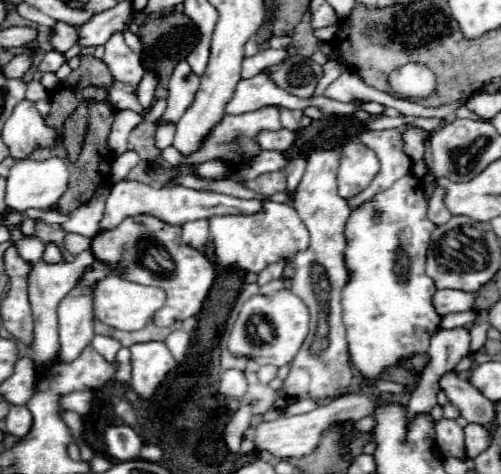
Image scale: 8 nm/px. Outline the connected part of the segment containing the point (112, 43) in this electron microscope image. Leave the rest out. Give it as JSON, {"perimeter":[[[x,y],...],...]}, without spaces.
{"perimeter":[[[116,33],[106,41],[104,61],[110,67],[116,83],[136,87],[144,75],[144,67],[142,67],[140,57],[130,51],[122,33]]]}

